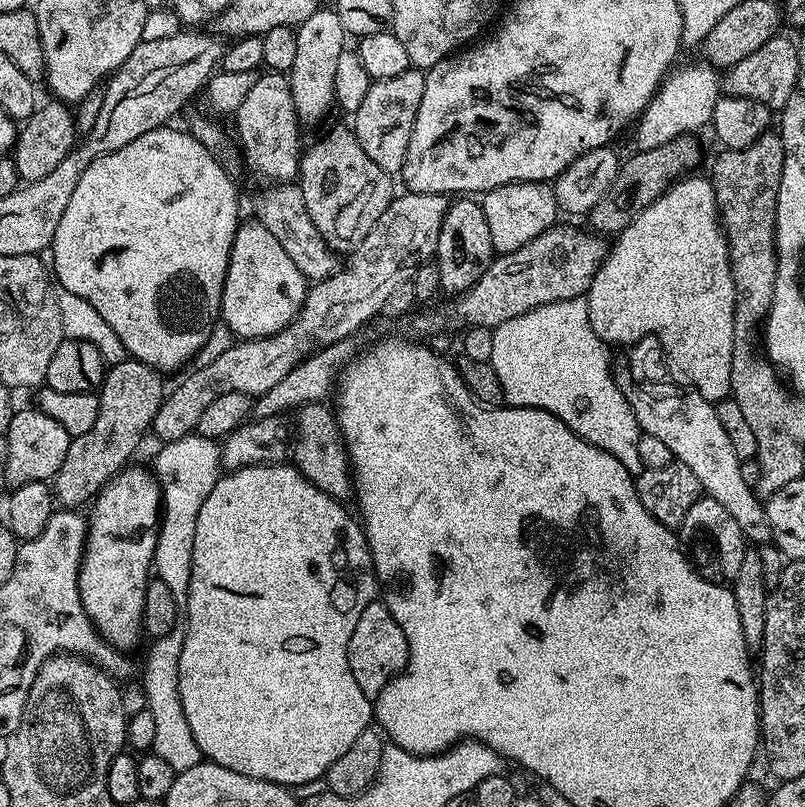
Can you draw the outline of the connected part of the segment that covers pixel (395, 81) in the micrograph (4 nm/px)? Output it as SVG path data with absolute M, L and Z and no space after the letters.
M409 67L395 78L372 81L366 90L366 99L351 117L350 127L356 133L358 146L366 150L371 160L390 174L398 174L406 162L406 149L410 146L410 134L414 134L414 118L418 118L418 106L422 106L424 72Z

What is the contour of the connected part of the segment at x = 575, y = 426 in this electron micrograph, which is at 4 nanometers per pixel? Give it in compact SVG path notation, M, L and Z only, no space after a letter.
M587 299L563 300L538 306L493 328L492 337L494 354L490 363L494 374L498 374L498 382L502 382L505 405L546 410L562 418L562 422L566 422L566 426L570 426L570 430L574 430L574 434L586 442L606 450L606 454L614 454L614 458L626 466L633 478L644 471L642 457L638 454L638 440L642 433L634 418L634 410L630 410L630 402L626 402L622 390L616 385L614 363L608 357L609 345L600 340L590 326Z

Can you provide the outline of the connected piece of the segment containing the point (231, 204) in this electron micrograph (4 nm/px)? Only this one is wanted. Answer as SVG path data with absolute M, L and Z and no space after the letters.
M165 126L150 130L150 134L142 134L142 138L134 138L130 146L122 146L122 150L114 150L105 156L98 156L90 162L90 166L78 178L78 186L74 186L74 194L70 194L70 206L66 206L66 214L62 214L62 222L58 222L58 230L52 239L50 268L54 273L57 285L70 294L78 294L78 298L86 298L98 314L110 325L110 330L122 338L122 346L126 346L129 357L146 362L161 373L169 374L180 368L208 339L212 336L212 327L221 319L222 290L226 282L226 270L230 262L230 250L234 242L236 227L240 225L240 196L236 193L236 184L231 180L229 169L202 142L192 135L191 131L179 132L173 126Z

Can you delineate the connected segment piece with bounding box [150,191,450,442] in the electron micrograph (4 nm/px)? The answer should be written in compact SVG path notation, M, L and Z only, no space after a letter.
M405 191L404 196L397 195L386 206L386 214L374 222L374 230L362 238L362 242L357 248L352 249L347 257L348 269L338 270L330 278L315 281L309 287L308 294L304 299L304 305L300 307L298 315L288 323L283 330L275 332L272 336L259 336L253 340L237 339L236 344L229 348L224 348L209 364L204 364L201 368L196 368L176 389L169 391L165 395L162 406L158 414L152 420L150 429L151 435L157 436L160 442L169 440L183 440L191 437L196 432L198 418L202 418L206 406L214 402L222 394L246 394L250 397L258 397L266 394L266 390L271 390L275 384L282 382L294 366L298 366L313 352L321 349L326 344L333 344L339 340L347 340L355 337L356 331L363 324L368 324L372 319L379 317L386 300L390 298L395 287L399 283L411 281L416 275L415 272L424 263L431 261L436 255L438 246L438 230L442 230L442 218L446 218L446 210L450 203L449 197L442 192L410 192Z

